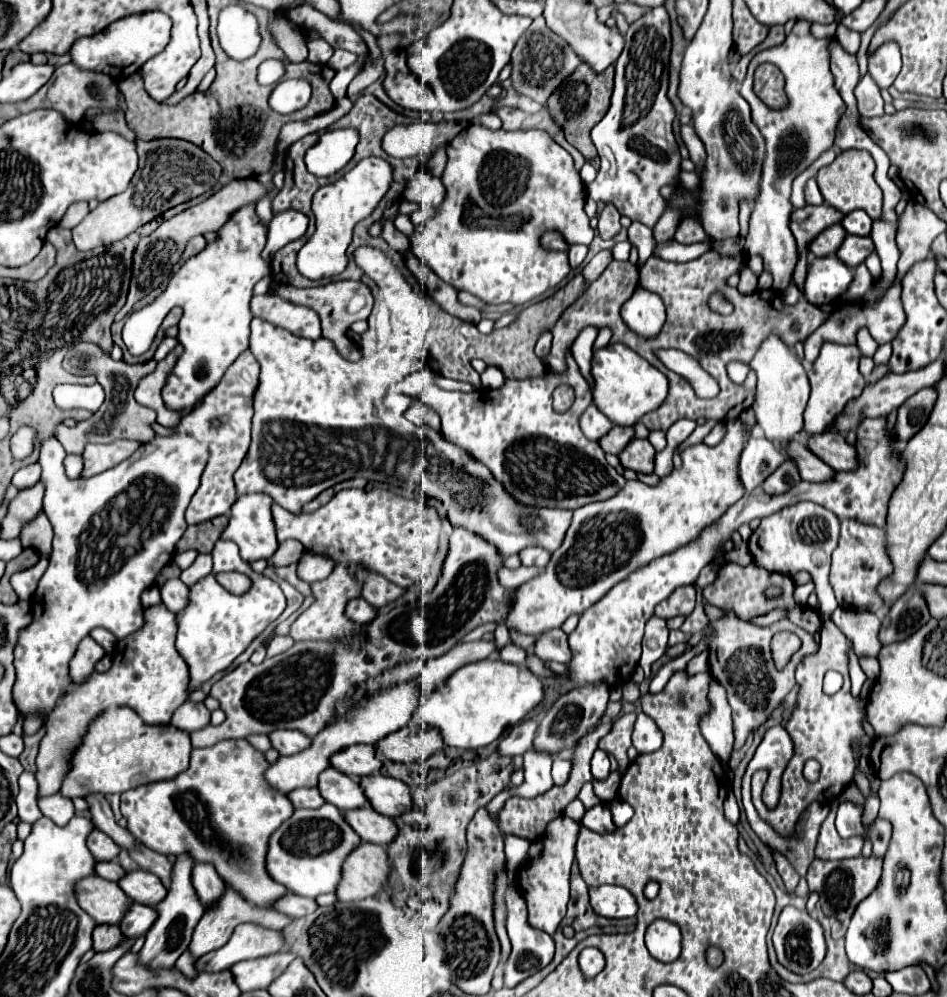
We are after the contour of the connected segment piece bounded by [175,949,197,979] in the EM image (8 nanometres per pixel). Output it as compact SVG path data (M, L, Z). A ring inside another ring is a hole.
M187 949L175 963L176 969L183 973L188 979L194 979L194 977L196 977L197 974L193 965L194 959L195 958Z

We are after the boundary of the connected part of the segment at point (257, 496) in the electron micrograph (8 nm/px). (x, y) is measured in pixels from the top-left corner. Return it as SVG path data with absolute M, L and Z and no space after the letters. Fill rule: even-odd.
M250 493L238 497L238 501L230 509L228 527L222 533L222 539L230 539L240 547L240 555L244 561L252 563L256 559L270 559L278 549L278 539L274 531L274 521L270 515L272 497L266 493Z

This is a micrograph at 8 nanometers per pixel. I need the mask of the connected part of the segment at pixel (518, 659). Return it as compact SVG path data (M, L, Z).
M506 645L500 653L498 653L498 657L502 659L502 661L508 661L508 663L516 663L516 665L520 665L520 663L526 663L526 651L522 649L522 647L518 647L518 645Z

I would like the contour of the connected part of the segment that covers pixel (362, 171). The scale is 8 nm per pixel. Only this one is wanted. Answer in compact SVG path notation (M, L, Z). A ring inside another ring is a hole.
M380 157L362 159L352 171L340 177L334 183L320 187L312 199L312 213L316 217L316 231L314 235L302 245L298 251L296 267L308 279L324 279L340 275L346 269L346 249L352 241L352 231L356 223L372 215L378 203L384 199L392 185L392 165Z

